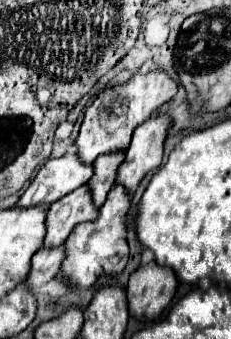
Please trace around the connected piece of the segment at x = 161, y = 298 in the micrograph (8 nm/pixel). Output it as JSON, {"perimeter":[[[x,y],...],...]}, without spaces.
{"perimeter":[[[155,261],[141,265],[137,271],[131,273],[129,285],[125,289],[129,315],[137,321],[143,321],[145,309],[145,321],[157,319],[171,303],[177,285],[179,281],[177,277],[173,277],[173,269],[159,267]]]}

